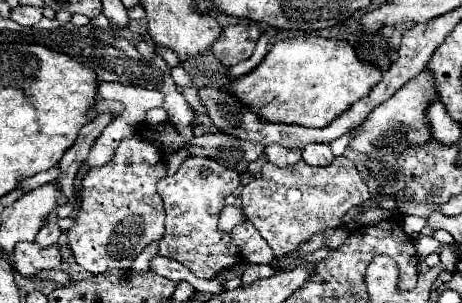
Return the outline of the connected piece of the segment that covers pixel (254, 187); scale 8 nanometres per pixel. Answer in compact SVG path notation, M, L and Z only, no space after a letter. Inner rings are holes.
M345 156L335 158L327 168L311 168L303 160L291 168L275 168L273 164L265 164L261 174L241 190L245 216L267 240L277 260L283 260L283 256L295 252L301 244L309 242L311 236L327 228L341 226L343 216L367 200L369 192L363 178L359 176L355 164Z

